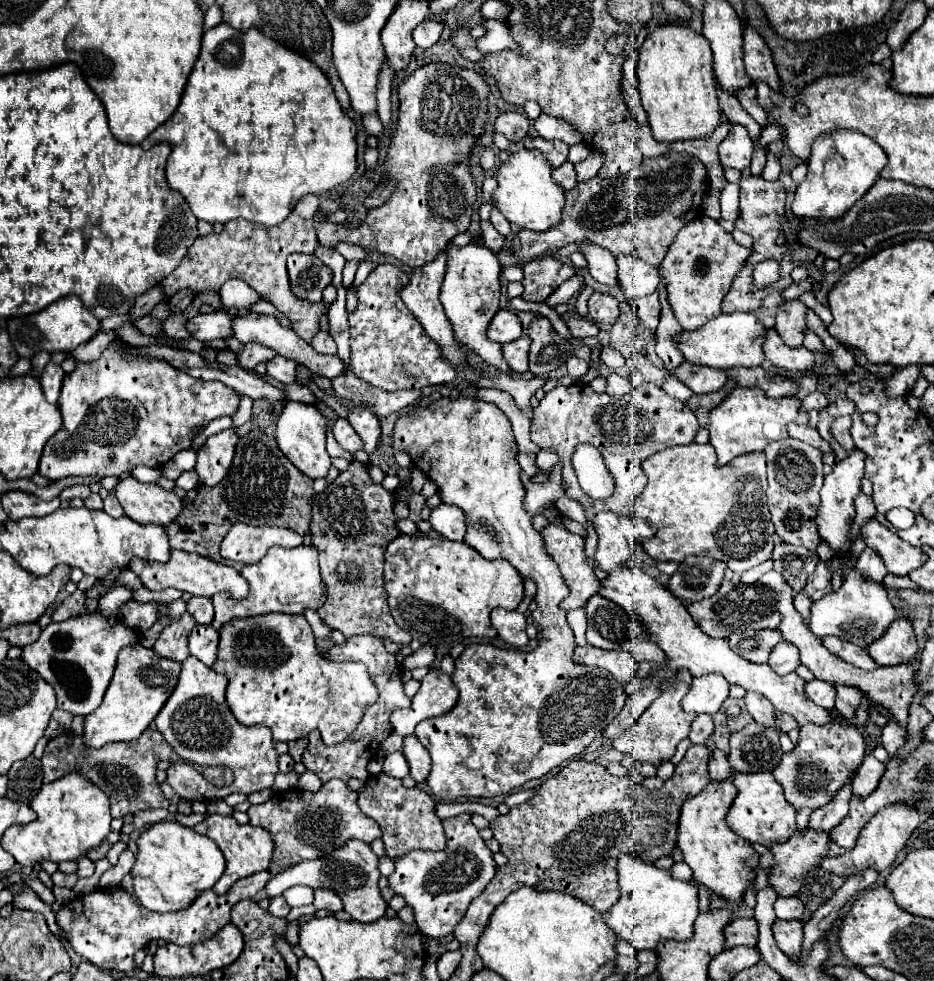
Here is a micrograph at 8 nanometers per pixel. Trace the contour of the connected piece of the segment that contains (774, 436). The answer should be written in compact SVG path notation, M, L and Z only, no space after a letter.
M734 388L732 396L712 410L710 416L710 444L716 450L718 466L728 464L736 456L748 452L762 452L770 442L784 440L788 436L786 424L796 422L800 410L800 398L770 398L760 388Z

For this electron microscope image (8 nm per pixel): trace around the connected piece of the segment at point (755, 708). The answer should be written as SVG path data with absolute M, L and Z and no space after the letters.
M748 692L744 700L746 700L748 712L752 714L752 718L754 718L758 724L776 728L776 708L774 708L768 700L764 700L764 696L760 696L760 694L756 694L756 692Z

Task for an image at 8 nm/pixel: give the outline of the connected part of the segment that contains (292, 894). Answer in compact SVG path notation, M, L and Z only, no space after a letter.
M292 886L282 894L290 906L308 906L312 904L312 888L310 886Z

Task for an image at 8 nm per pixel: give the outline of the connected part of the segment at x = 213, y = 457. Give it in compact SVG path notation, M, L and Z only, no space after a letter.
M228 428L220 434L206 438L206 442L196 452L196 468L194 468L202 484L206 486L218 484L228 474L236 450L236 442L238 436L234 428Z

